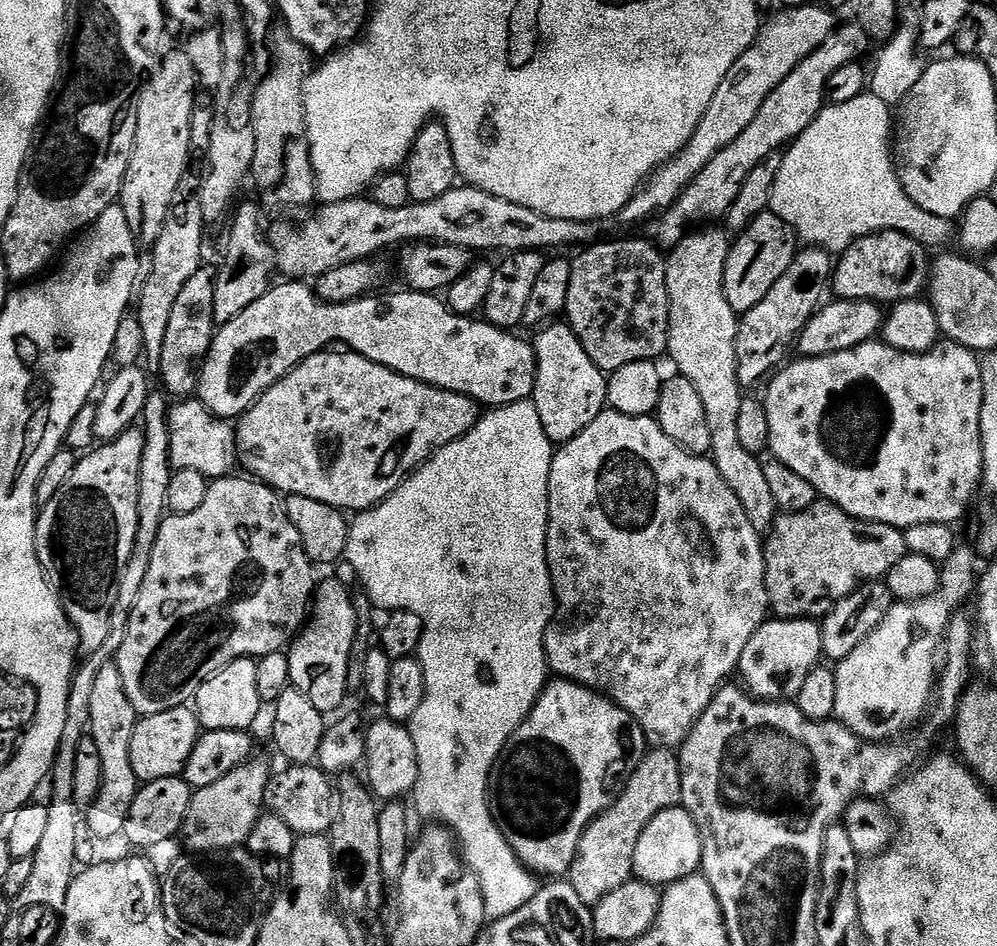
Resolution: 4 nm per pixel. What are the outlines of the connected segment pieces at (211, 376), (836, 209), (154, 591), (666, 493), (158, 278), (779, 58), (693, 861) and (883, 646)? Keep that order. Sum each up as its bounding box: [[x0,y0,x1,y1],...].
[[198,283,535,416],[774,94,958,254],[114,478,318,717],[544,410,770,750],[136,197,207,368],[614,6,838,228],[632,806,704,886],[835,543,978,742]]

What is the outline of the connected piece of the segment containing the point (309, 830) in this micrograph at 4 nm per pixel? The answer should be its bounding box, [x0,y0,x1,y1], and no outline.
[266,764,338,837]

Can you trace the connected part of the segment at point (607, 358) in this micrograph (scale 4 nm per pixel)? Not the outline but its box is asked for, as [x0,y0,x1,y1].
[566,240,672,374]

